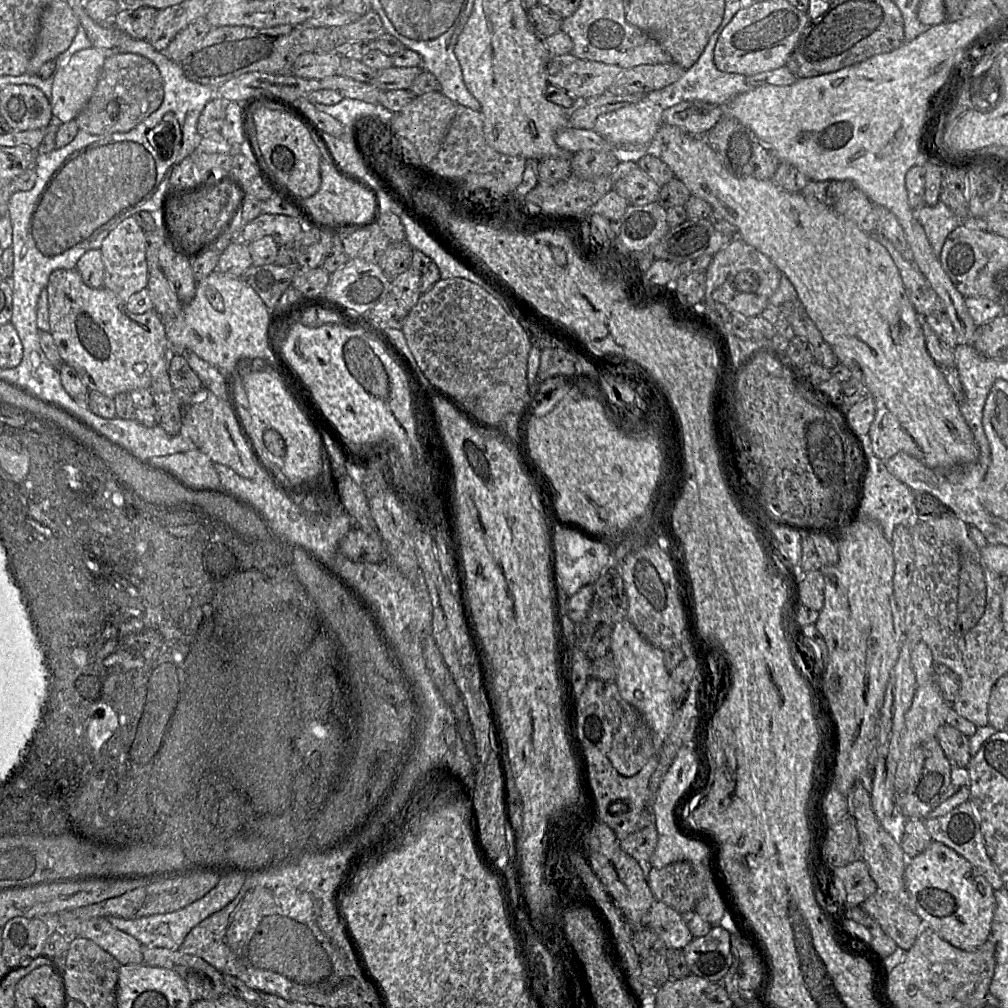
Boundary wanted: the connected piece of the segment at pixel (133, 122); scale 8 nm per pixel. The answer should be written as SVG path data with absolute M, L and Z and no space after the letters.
M116 53L106 58L95 91L75 120L81 130L93 135L128 132L156 111L163 98L161 74L150 59L135 53Z

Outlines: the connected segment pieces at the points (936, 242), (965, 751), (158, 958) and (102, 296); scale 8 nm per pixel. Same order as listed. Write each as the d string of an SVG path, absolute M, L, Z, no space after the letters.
M941 201L934 206L924 205L915 212L935 255L939 257L947 236L961 225L961 220Z
M946 723L939 727L936 737L952 767L966 768L971 757L969 738Z
M143 945L143 963L177 973L185 982L193 1002L217 999L229 993L223 974L198 956Z
M76 268L53 271L45 290L48 294L49 333L64 363L76 370L89 391L114 398L119 393L150 390L152 370L162 358L168 358L169 349L164 323L155 310L144 314L130 313L126 303L106 287L87 286Z

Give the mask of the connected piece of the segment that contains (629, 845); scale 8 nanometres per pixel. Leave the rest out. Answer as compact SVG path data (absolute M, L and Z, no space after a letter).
M655 823L640 829L620 841L620 846L624 852L632 856L640 865L643 874L648 881L651 871L651 857L658 842L658 832Z

